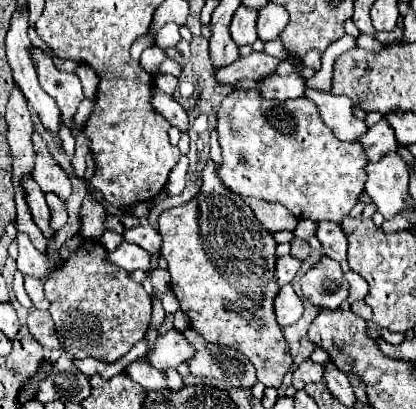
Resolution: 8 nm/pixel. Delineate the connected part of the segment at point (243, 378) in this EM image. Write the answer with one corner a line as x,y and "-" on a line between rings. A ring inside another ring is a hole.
186,328
180,334
196,348
196,354
188,360
188,368
194,376
216,378
242,388
254,386
256,370
244,354
206,342
194,328

